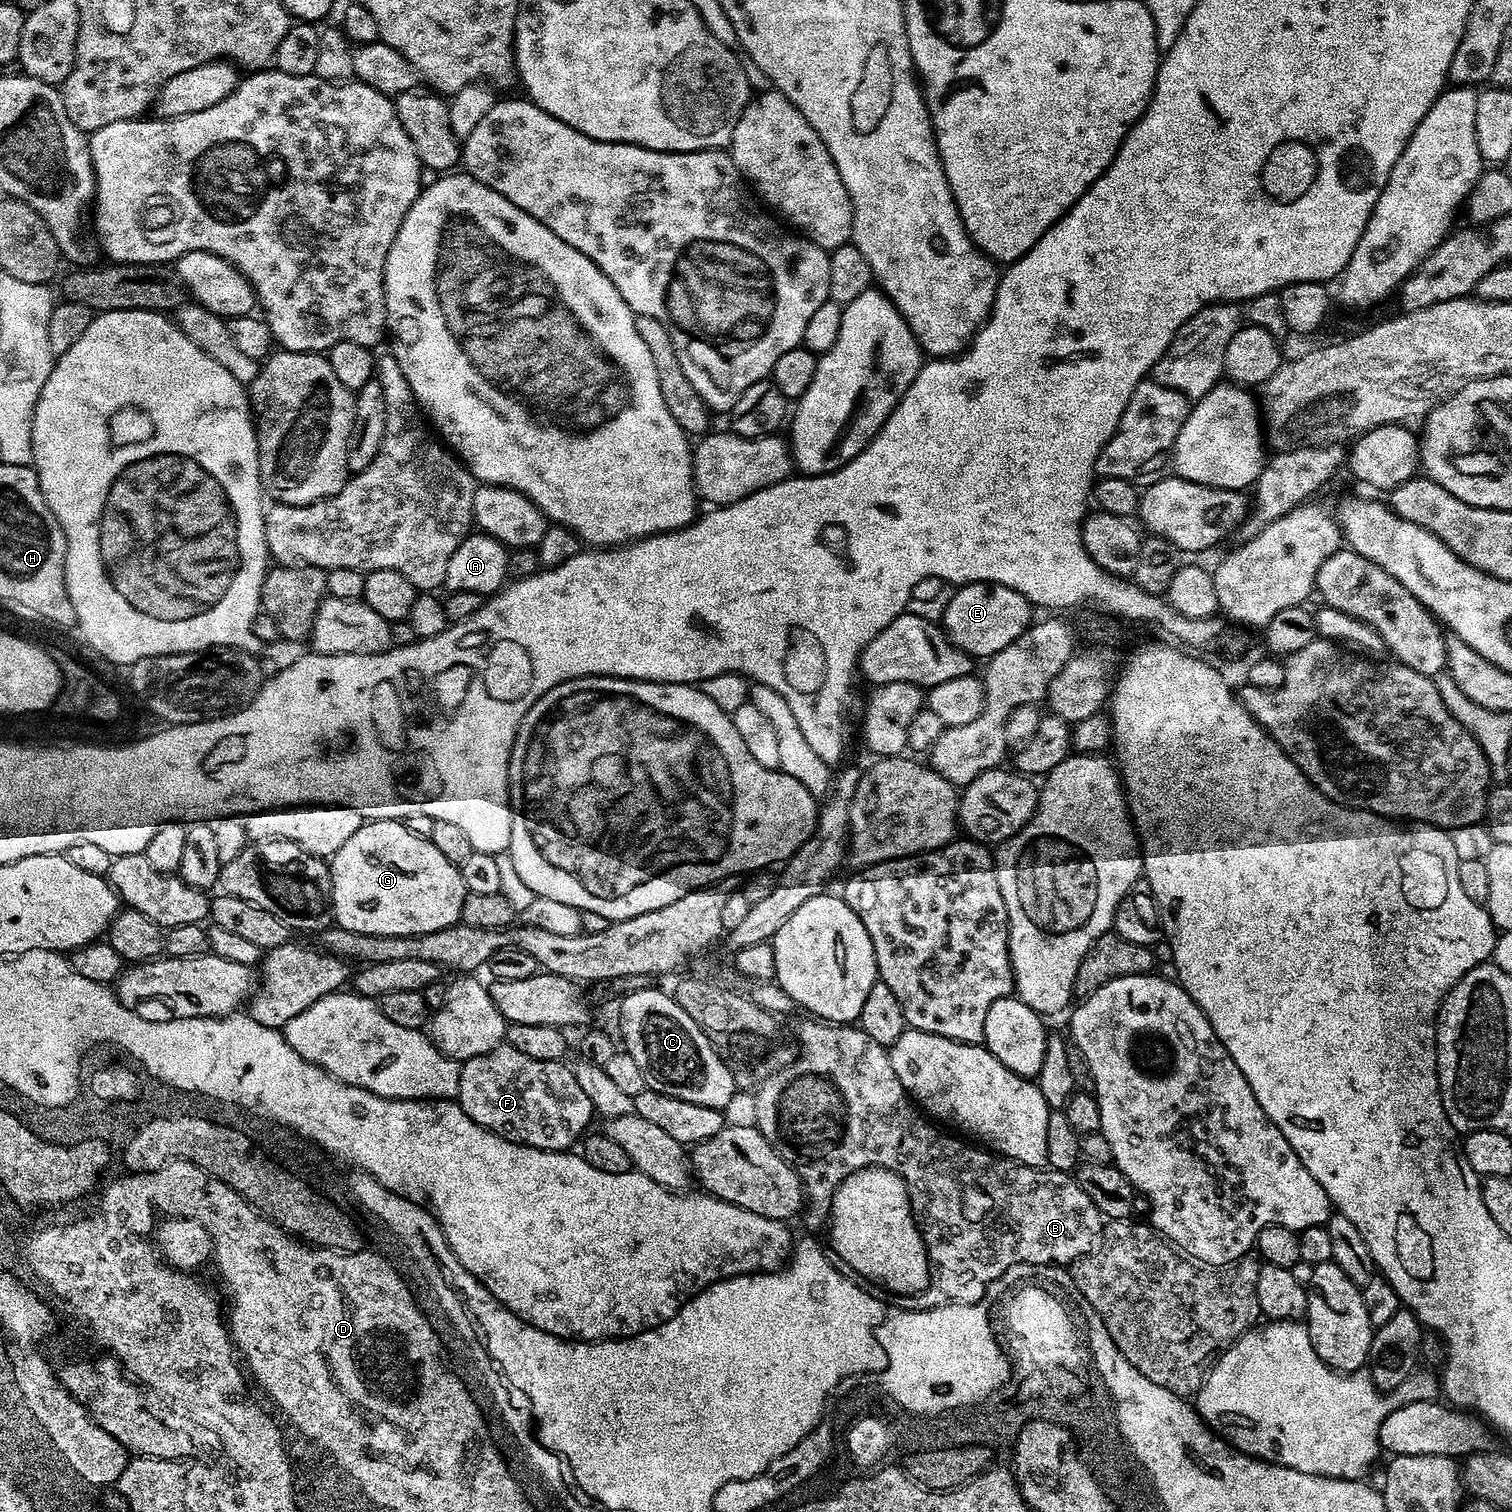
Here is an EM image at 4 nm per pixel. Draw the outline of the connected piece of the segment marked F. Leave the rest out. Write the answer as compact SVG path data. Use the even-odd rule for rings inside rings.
M508 1043L499 1044L486 1054L463 1061L460 1066L460 1095L458 1102L471 1120L478 1122L486 1130L498 1134L515 1144L525 1144L538 1150L567 1152L572 1143L579 1141L589 1131L588 1123L594 1120L592 1103L586 1098L578 1078L567 1063L538 1062L538 1058L529 1058L522 1050L514 1050Z

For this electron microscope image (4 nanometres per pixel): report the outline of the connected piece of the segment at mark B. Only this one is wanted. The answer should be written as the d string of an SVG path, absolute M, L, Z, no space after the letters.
M804 1018L808 1020L804 1020L800 1025L796 1028L796 1036L795 1039L798 1041L800 1039L800 1044L804 1047L804 1053L797 1055L795 1059L793 1059L792 1063L788 1065L787 1068L781 1068L779 1072L773 1072L771 1076L766 1077L764 1080L759 1081L758 1087L760 1088L756 1092L756 1101L752 1104L752 1112L756 1115L756 1120L754 1119L754 1127L763 1134L766 1138L766 1142L770 1142L770 1146L774 1146L774 1150L779 1154L780 1157L783 1158L784 1161L787 1162L789 1166L794 1169L794 1171L798 1174L798 1178L802 1182L802 1186L804 1187L804 1198L806 1201L806 1207L802 1212L802 1221L804 1220L804 1224L809 1228L809 1233L816 1234L816 1231L819 1230L820 1227L822 1229L825 1227L826 1221L829 1219L829 1208L832 1205L832 1199L835 1196L836 1188L839 1187L840 1183L848 1175L852 1172L858 1171L860 1168L888 1168L892 1172L896 1172L897 1175L904 1180L905 1185L908 1188L909 1194L909 1202L912 1204L912 1210L915 1213L915 1220L917 1224L917 1230L920 1232L921 1237L924 1239L925 1246L928 1248L928 1256L929 1256L929 1285L926 1286L924 1292L919 1293L915 1297L916 1304L915 1307L917 1309L922 1308L938 1308L941 1304L973 1304L974 1302L978 1302L979 1300L984 1299L984 1295L986 1294L986 1290L990 1286L990 1282L994 1282L999 1278L1002 1274L1006 1274L1006 1270L1010 1270L1011 1268L1015 1268L1018 1264L1054 1264L1057 1266L1068 1266L1071 1265L1072 1261L1080 1259L1077 1255L1078 1252L1082 1252L1084 1249L1088 1248L1089 1245L1094 1248L1097 1247L1098 1241L1101 1239L1103 1228L1100 1226L1100 1221L1102 1221L1103 1216L1101 1216L1100 1211L1098 1210L1098 1206L1094 1206L1094 1202L1090 1202L1090 1194L1086 1194L1086 1190L1082 1190L1082 1186L1080 1185L1079 1179L1075 1175L1069 1174L1067 1172L1057 1172L1055 1170L1049 1170L1047 1167L1043 1168L1031 1168L1030 1166L1026 1166L1025 1164L1019 1164L1017 1160L1009 1160L1007 1156L1001 1156L984 1146L977 1146L975 1143L969 1142L967 1139L961 1138L959 1135L956 1136L947 1136L944 1132L939 1132L937 1125L933 1123L931 1119L927 1115L922 1114L921 1109L917 1107L915 1103L910 1102L909 1097L906 1095L904 1091L904 1087L902 1086L902 1082L898 1082L898 1074L894 1074L894 1066L890 1066L890 1058L888 1057L888 1048L883 1044L879 1044L878 1042L874 1042L874 1038L870 1038L866 1033L861 1030L858 1026L845 1026L843 1024L833 1024L831 1022L821 1022L816 1018Z

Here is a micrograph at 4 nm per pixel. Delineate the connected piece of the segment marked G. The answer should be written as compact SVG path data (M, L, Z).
M369 820L361 826L358 834L351 838L330 857L332 870L332 915L335 923L346 930L354 930L358 934L382 934L383 936L421 936L423 932L446 930L450 926L461 923L462 902L466 895L462 874L457 864L450 862L438 851L438 846L429 842L427 836L419 836L411 832L407 826L398 820Z

